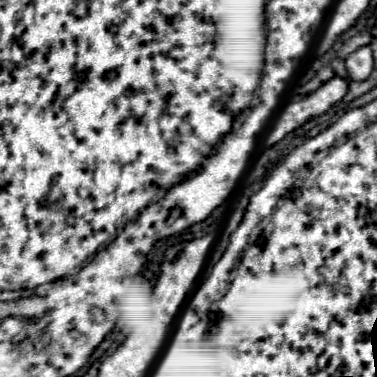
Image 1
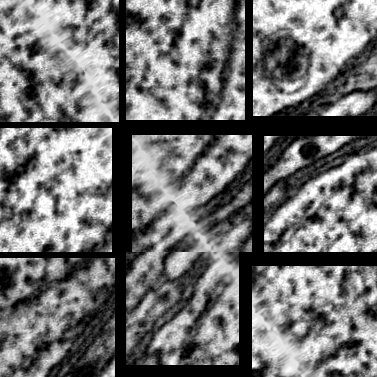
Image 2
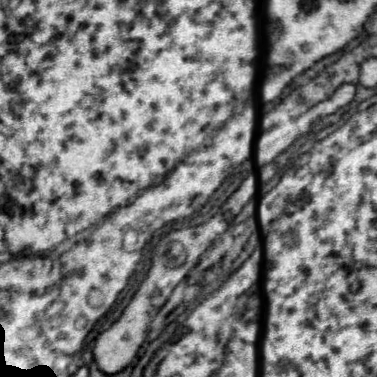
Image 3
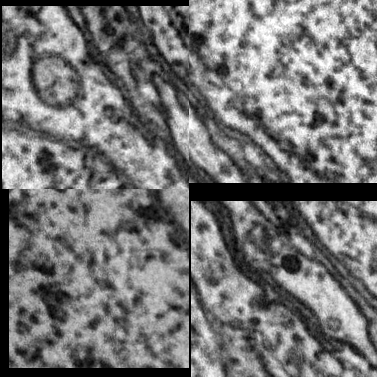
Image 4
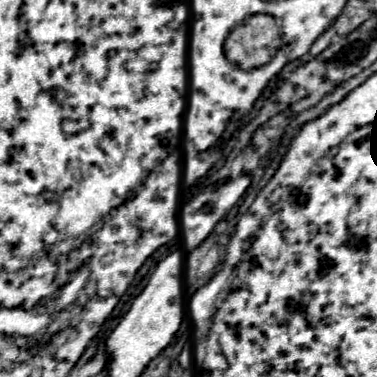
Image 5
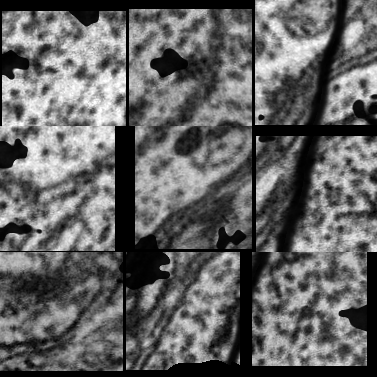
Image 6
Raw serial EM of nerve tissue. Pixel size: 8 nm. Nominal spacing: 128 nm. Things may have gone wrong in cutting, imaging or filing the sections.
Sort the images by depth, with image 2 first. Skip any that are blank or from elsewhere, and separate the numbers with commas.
2, 1, 3, 4, 5, 6

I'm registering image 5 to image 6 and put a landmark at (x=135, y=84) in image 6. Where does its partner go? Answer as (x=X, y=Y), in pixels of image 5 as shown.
(x=115, y=108)

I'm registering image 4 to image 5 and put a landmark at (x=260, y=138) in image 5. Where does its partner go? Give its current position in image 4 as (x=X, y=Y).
(x=148, y=97)

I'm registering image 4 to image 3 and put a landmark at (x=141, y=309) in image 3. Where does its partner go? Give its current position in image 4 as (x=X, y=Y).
(x=310, y=281)

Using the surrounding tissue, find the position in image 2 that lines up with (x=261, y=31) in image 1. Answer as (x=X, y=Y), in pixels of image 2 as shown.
(x=220, y=27)

